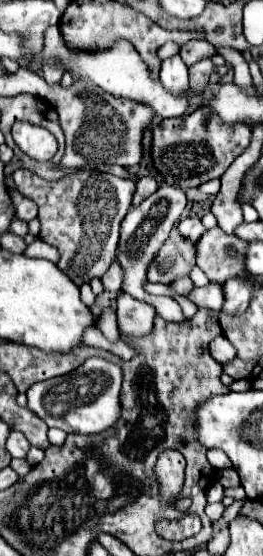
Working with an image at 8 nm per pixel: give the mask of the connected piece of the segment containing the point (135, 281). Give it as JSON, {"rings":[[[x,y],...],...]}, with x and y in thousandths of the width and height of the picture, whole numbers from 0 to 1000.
{"rings":[[[612,333],[574,354],[559,354],[529,372],[506,372],[498,383],[483,383],[483,390],[468,394],[460,405],[460,430],[445,441],[445,469],[468,484],[468,527],[490,527],[498,534],[529,538],[529,541],[559,541],[567,549],[589,552],[589,559],[635,574],[635,577],[703,577],[681,545],[658,534],[597,534],[597,531],[567,531],[551,523],[551,505],[559,505],[559,484],[574,477],[574,469],[589,466],[589,455],[605,455],[605,448],[620,444],[620,433],[635,433],[650,412],[681,401],[681,390],[703,376],[703,347],[673,336],[650,333]]]}

